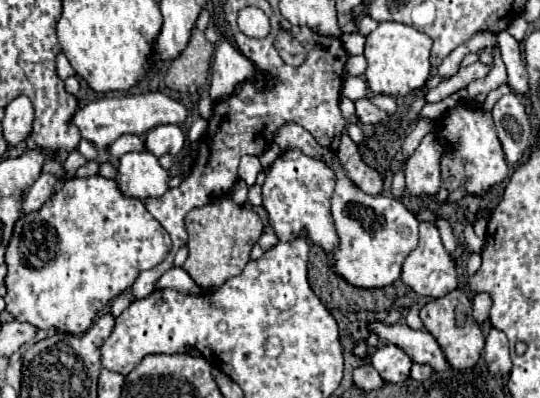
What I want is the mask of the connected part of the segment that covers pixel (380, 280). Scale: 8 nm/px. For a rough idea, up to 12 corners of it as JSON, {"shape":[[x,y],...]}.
{"shape":[[300,125],[278,129],[334,169],[332,271],[354,287],[400,279],[418,219],[394,197],[364,193]]}

